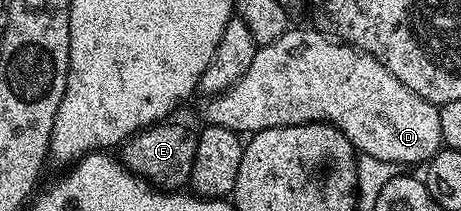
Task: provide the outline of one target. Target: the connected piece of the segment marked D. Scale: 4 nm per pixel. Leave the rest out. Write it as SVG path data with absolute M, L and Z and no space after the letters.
M290 29L283 33L283 37L279 37L279 41L268 45L258 46L255 53L255 61L251 61L251 65L247 69L247 73L243 73L243 77L239 77L239 81L235 81L233 87L229 87L220 95L212 96L208 100L209 103L205 107L205 123L222 127L223 129L231 129L238 133L256 133L266 131L272 127L294 127L300 123L332 123L334 127L338 127L343 134L351 141L351 145L357 148L360 154L370 154L371 157L377 157L380 161L393 162L398 165L405 163L421 163L433 158L438 151L442 150L441 130L439 129L439 110L436 106L432 107L430 100L426 96L415 93L411 89L407 89L407 85L403 85L403 81L399 81L387 70L379 60L371 57L366 51L360 51L357 47L350 47L347 43L342 43L336 38L330 37L328 34L322 33L316 29L308 29L309 31L296 31Z

